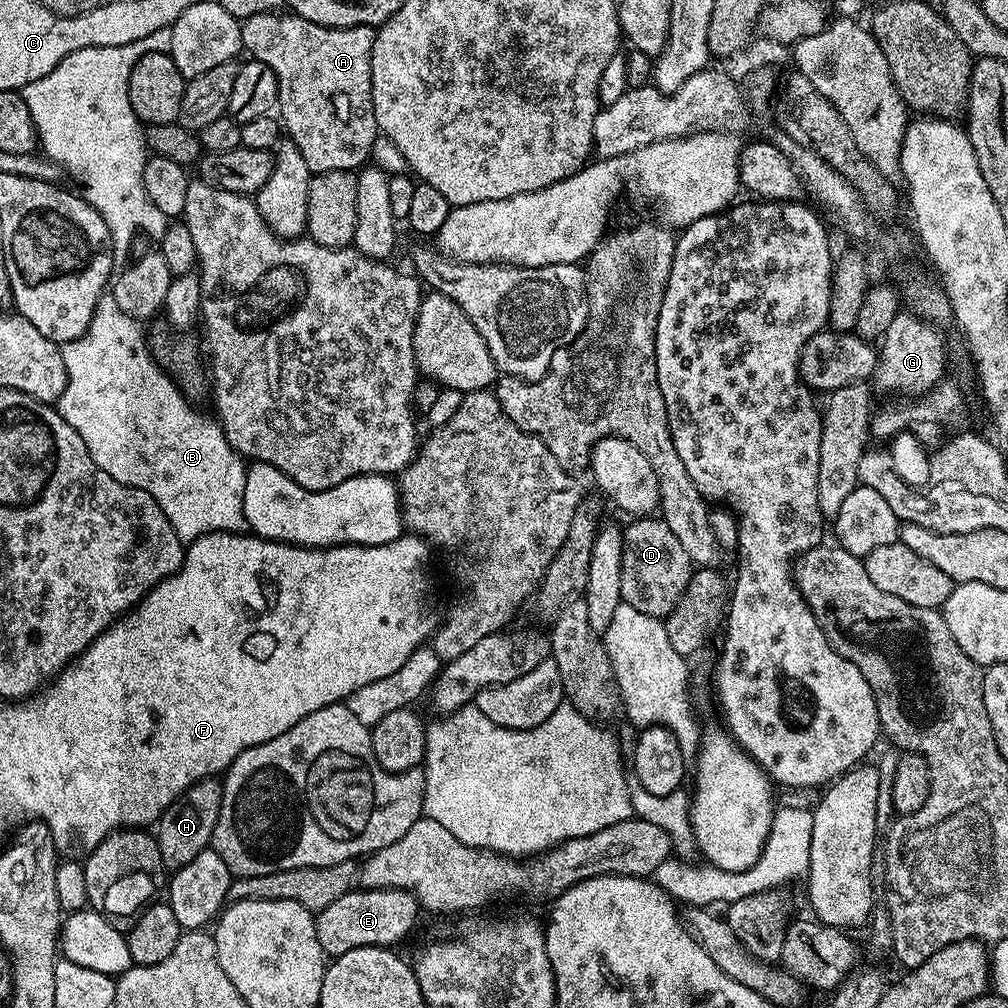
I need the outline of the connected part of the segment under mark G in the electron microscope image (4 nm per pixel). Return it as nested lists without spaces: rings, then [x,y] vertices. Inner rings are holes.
[[[901,310],[898,318],[886,330],[884,339],[879,341],[874,373],[875,387],[884,392],[901,392],[901,397],[915,398],[924,395],[931,388],[937,387],[945,379],[944,363],[948,360],[948,352],[944,349],[944,336],[939,332],[935,323],[923,320],[907,310]]]

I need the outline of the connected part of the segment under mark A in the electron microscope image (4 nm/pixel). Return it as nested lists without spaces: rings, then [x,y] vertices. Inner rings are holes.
[[[279,11],[263,12],[243,21],[240,47],[251,59],[270,66],[274,72],[278,82],[278,116],[287,139],[298,146],[302,158],[306,158],[306,166],[313,173],[359,169],[371,157],[374,138],[378,135],[370,74],[376,28],[327,28],[295,14],[280,15]]]

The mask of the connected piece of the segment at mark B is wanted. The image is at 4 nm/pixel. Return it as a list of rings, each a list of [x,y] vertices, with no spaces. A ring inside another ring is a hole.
[[[111,294],[100,296],[88,331],[83,336],[79,336],[77,340],[60,345],[62,362],[66,366],[68,385],[66,390],[62,390],[60,397],[55,400],[54,407],[66,422],[70,422],[70,426],[74,426],[74,430],[78,430],[78,438],[82,438],[82,442],[86,442],[86,450],[90,450],[90,458],[94,458],[94,462],[98,462],[98,466],[102,470],[106,470],[106,474],[110,474],[110,478],[122,482],[127,488],[146,490],[146,494],[150,494],[150,498],[154,498],[154,502],[158,502],[162,514],[166,514],[166,518],[170,518],[170,526],[174,526],[180,540],[191,542],[200,536],[205,536],[207,532],[240,532],[245,527],[244,511],[242,510],[242,494],[246,490],[246,474],[248,473],[245,461],[232,449],[228,439],[224,436],[224,429],[220,427],[219,423],[199,416],[188,405],[191,404],[189,397],[181,392],[179,384],[157,364],[155,356],[150,351],[150,344],[146,336],[144,340],[144,327],[145,325],[141,321],[135,320],[133,316],[126,315],[123,310],[119,309],[118,302],[114,302]]]

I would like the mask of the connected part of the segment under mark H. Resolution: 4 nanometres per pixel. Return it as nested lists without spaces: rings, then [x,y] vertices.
[[[219,779],[199,780],[190,786],[160,815],[154,825],[158,854],[162,856],[165,869],[175,870],[186,866],[212,843],[214,822],[218,822],[218,810],[222,802],[222,784]]]

